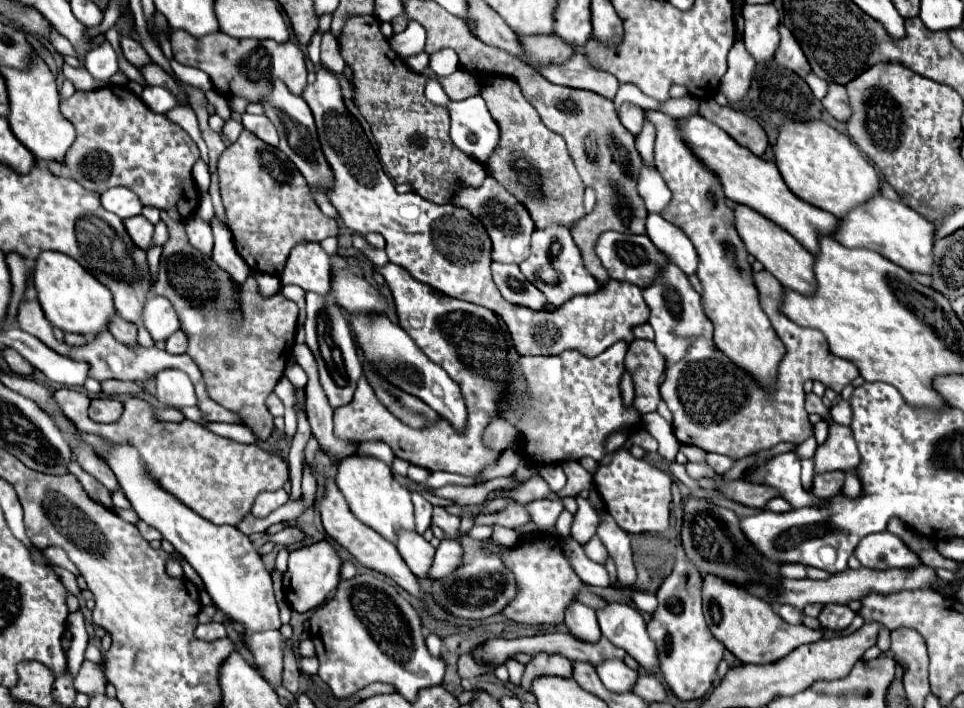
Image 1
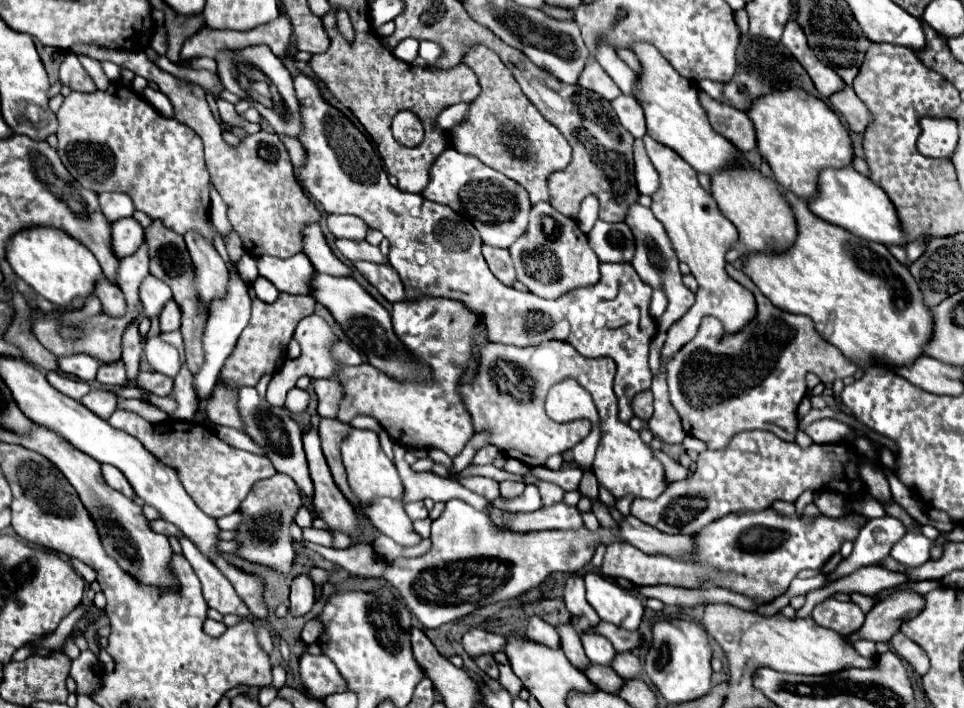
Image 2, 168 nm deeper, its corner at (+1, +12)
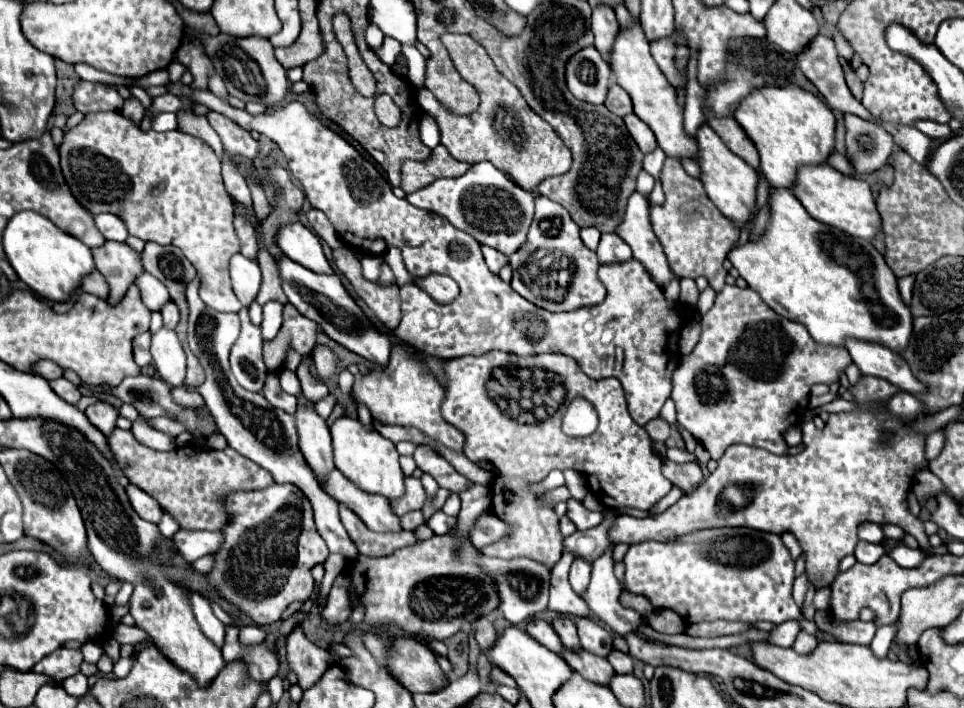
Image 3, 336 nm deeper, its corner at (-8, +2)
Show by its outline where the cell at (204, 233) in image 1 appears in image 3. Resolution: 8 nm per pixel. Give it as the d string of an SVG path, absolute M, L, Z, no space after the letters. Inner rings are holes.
M198 278L188 284L186 300L188 300L188 308L190 308L188 346L194 352L194 356L200 360L200 364L206 372L206 382L198 388L198 392L204 396L204 402L206 402L208 410L212 412L214 420L218 422L224 438L228 440L228 446L234 448L236 452L240 452L242 456L246 456L248 460L256 462L264 470L268 470L272 474L274 482L278 482L278 484L290 482L290 484L298 486L306 494L306 498L310 500L310 504L314 508L316 528L318 528L318 534L328 544L328 550L342 552L346 558L356 558L358 550L356 550L354 542L350 540L346 528L340 522L338 502L320 488L320 484L312 476L310 466L306 464L304 456L300 454L294 418L290 414L286 414L284 410L276 410L262 394L244 390L236 382L236 378L232 378L230 364L228 364L228 352L240 334L238 314L222 314L222 312L216 312L212 308L204 306L204 302L198 296Z

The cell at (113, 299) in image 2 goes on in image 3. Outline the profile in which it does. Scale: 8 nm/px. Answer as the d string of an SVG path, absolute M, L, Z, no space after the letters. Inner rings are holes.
M98 270L88 274L88 278L84 278L84 282L80 282L80 290L90 292L94 296L102 296L102 298L106 298L108 292L110 292L108 290L108 282L104 280L104 276Z

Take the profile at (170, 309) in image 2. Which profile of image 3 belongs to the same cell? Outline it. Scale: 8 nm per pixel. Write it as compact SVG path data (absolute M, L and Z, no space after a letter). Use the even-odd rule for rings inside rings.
M174 302L164 304L164 306L162 306L162 310L160 310L160 314L162 314L162 318L164 318L164 326L168 326L168 328L172 328L172 330L174 330L174 328L176 328L176 324L178 324L178 318L180 318L176 304L174 304Z

